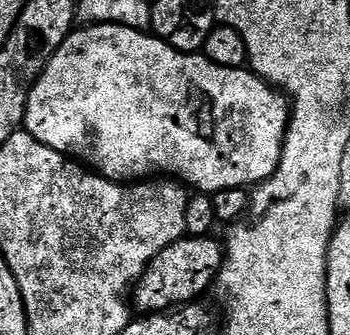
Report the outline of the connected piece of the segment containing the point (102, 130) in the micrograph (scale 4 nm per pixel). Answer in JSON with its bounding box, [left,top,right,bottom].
[25,24,290,195]

